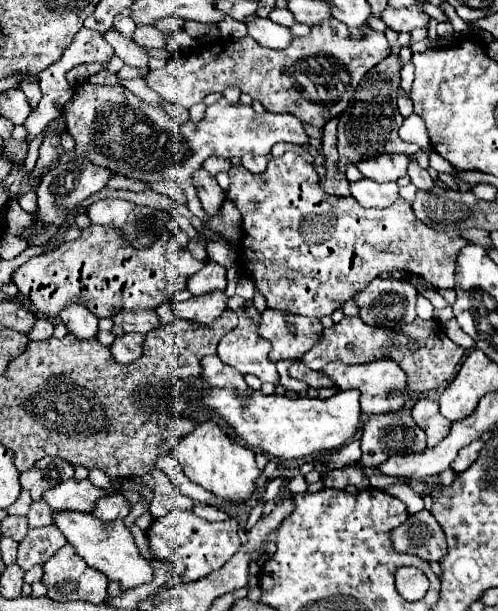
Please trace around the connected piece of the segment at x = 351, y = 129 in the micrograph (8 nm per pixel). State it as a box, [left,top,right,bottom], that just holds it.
[337,54,419,170]

